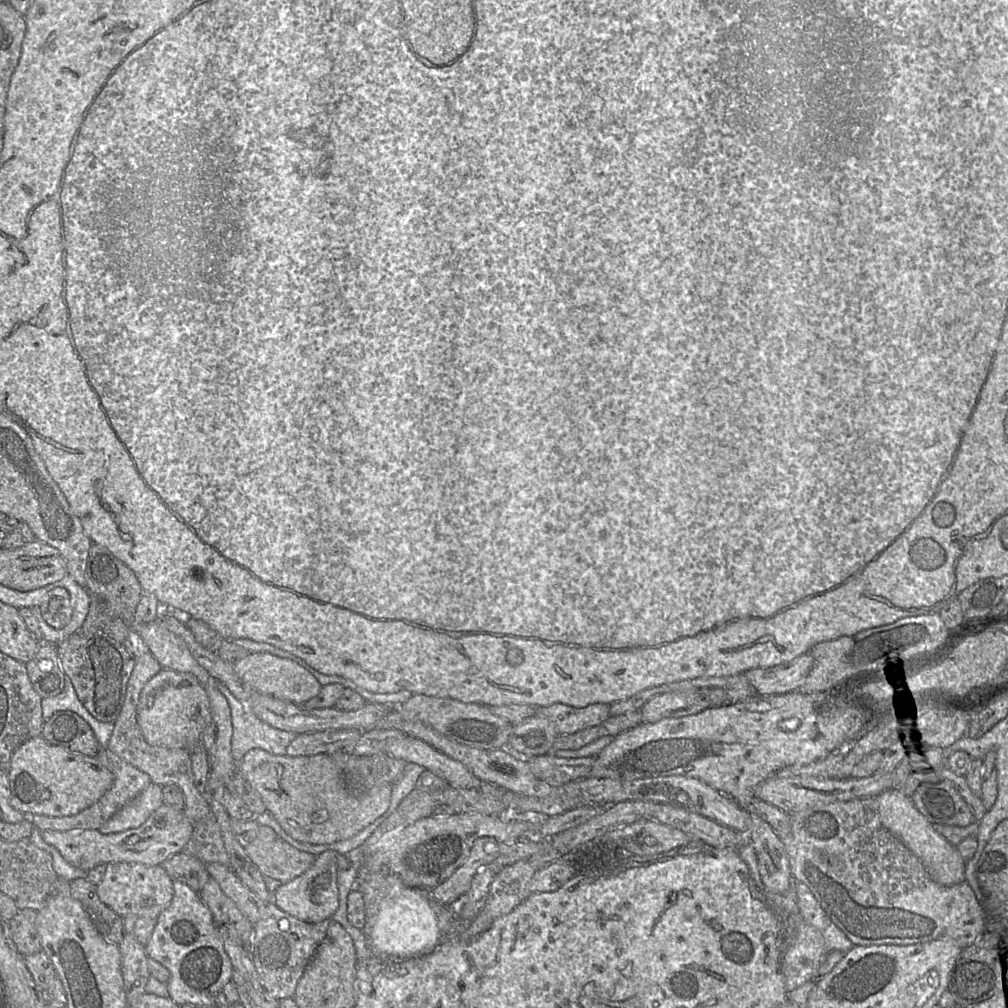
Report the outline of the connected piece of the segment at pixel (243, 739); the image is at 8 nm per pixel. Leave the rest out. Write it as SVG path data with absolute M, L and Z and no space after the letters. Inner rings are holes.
M223 684L218 689L225 696L231 710L231 753L239 763L252 749L262 749L273 755L287 755L287 747L297 734L277 729L260 720L251 706L238 698Z

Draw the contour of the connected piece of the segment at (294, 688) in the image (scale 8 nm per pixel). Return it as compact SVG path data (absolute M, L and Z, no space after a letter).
M250 653L233 662L234 670L243 684L253 690L277 699L303 705L318 695L322 685L315 676L297 662L271 653Z

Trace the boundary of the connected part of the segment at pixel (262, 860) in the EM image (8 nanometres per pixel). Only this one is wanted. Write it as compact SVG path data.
M260 826L255 839L244 849L264 877L278 880L282 884L305 873L316 860L315 855L294 848L268 826Z

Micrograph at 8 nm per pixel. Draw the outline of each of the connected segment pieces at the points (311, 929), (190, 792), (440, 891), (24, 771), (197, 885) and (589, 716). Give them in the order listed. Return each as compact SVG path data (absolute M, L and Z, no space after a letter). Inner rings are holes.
M273 902L265 904L262 917L253 924L248 948L264 991L277 1000L294 998L297 984L324 940L330 921L304 922L281 910Z
M151 652L145 653L135 660L135 667L127 684L124 704L114 723L113 733L107 748L125 762L148 774L152 783L159 786L177 785L182 790L185 799L182 811L193 824L196 824L210 816L210 807L206 796L201 794L194 785L190 750L150 745L144 739L137 722L137 705L140 693L146 683L162 669L163 667Z
M473 856L455 870L445 881L430 890L430 898L441 905L457 904L471 886L473 877L486 866L486 861L473 861Z
M41 736L13 753L7 771L11 807L22 814L73 816L97 802L113 785L114 776L96 756L85 756L50 744Z
M184 851L170 856L161 866L173 881L182 882L197 893L210 878L206 864Z
M556 703L536 708L536 714L543 715L552 721L559 735L566 735L597 726L607 720L610 717L610 705L595 703L584 708L575 708Z

